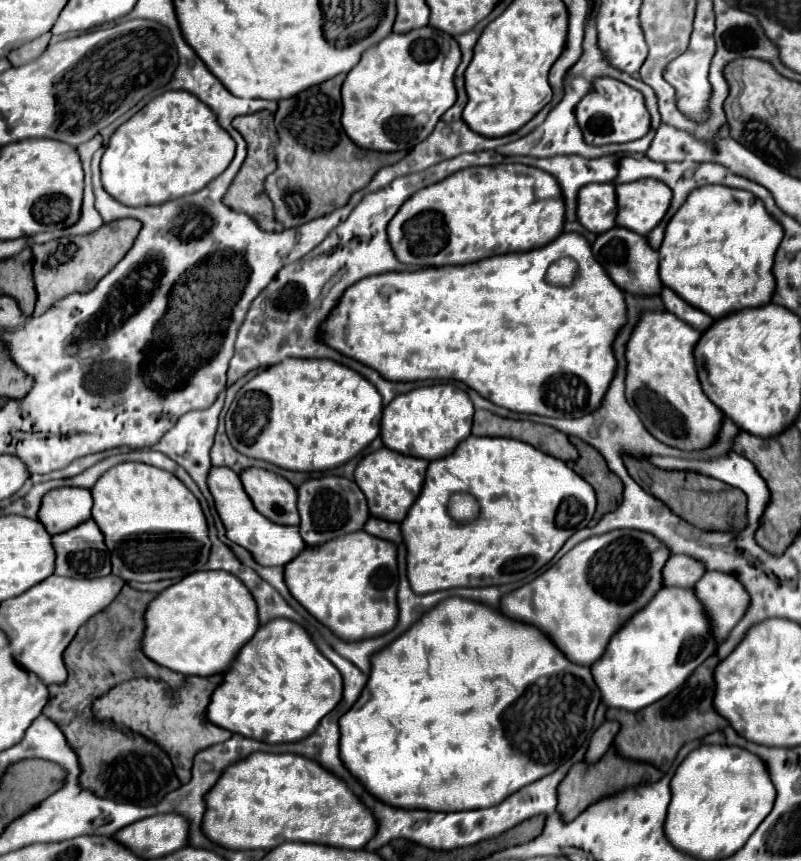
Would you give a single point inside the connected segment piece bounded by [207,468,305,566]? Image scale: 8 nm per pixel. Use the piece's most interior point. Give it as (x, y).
(271, 544)

